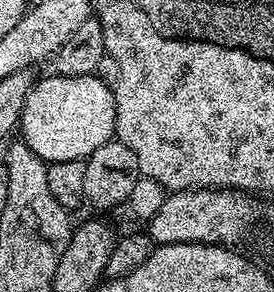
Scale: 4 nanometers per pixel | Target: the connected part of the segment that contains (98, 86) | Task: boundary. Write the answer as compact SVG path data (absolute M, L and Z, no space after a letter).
M42 75L37 84L27 94L19 117L20 139L39 158L49 164L84 160L99 146L114 139L117 130L115 98L110 85L104 84L97 75L59 76Z

